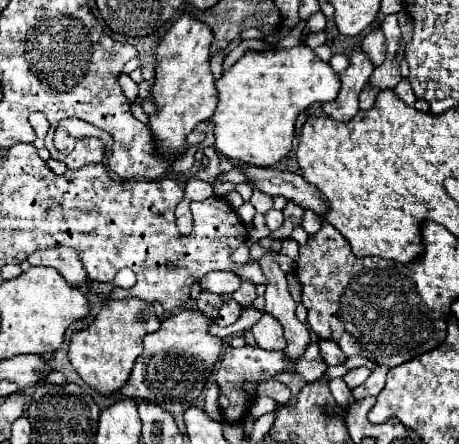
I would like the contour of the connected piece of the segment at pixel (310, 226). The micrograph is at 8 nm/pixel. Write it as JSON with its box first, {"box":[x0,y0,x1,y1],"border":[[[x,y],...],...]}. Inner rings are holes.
{"box":[303,211,321,235],"border":[[[305,211],[303,215],[303,229],[309,233],[309,235],[315,235],[321,227],[321,221],[317,219],[317,215],[313,211]]]}

